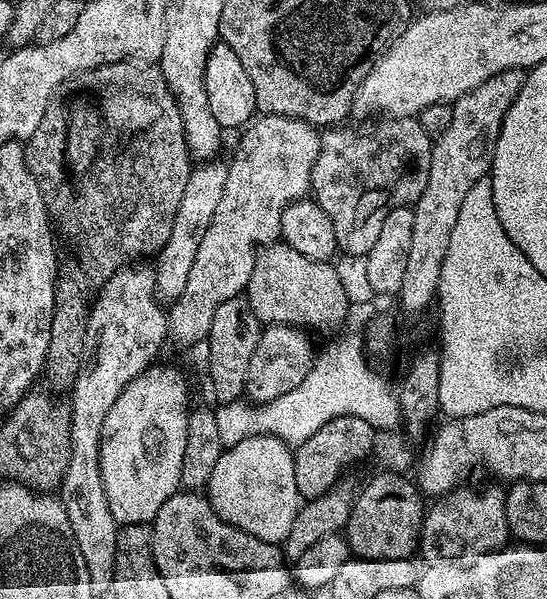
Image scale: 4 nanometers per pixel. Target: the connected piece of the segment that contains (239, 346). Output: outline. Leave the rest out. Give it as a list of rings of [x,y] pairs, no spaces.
[[[242,296],[224,302],[212,317],[212,330],[208,337],[210,344],[210,388],[219,405],[232,404],[243,399],[248,382],[248,366],[252,363],[252,353],[260,338],[263,325],[258,323],[252,306]]]

